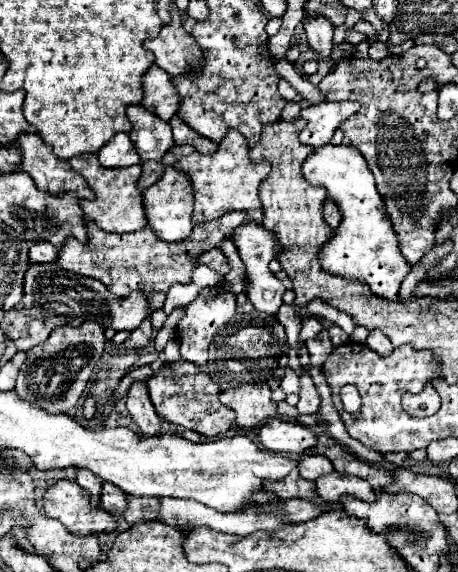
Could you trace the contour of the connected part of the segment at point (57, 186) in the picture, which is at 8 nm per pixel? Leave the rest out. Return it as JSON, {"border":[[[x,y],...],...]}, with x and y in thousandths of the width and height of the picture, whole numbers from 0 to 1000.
{"border":[[[44,234],[39,252],[48,266],[44,297],[61,301],[87,332],[105,332],[109,339],[162,336],[170,346],[205,346],[188,315],[148,283],[122,276],[83,234]]]}

